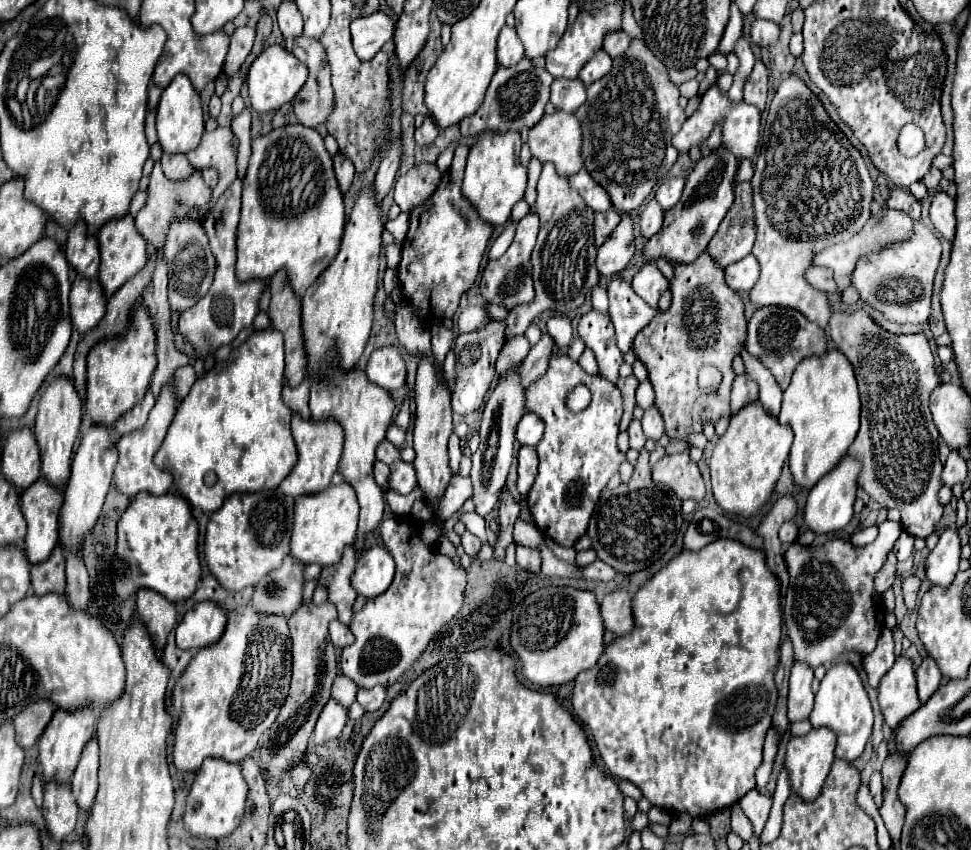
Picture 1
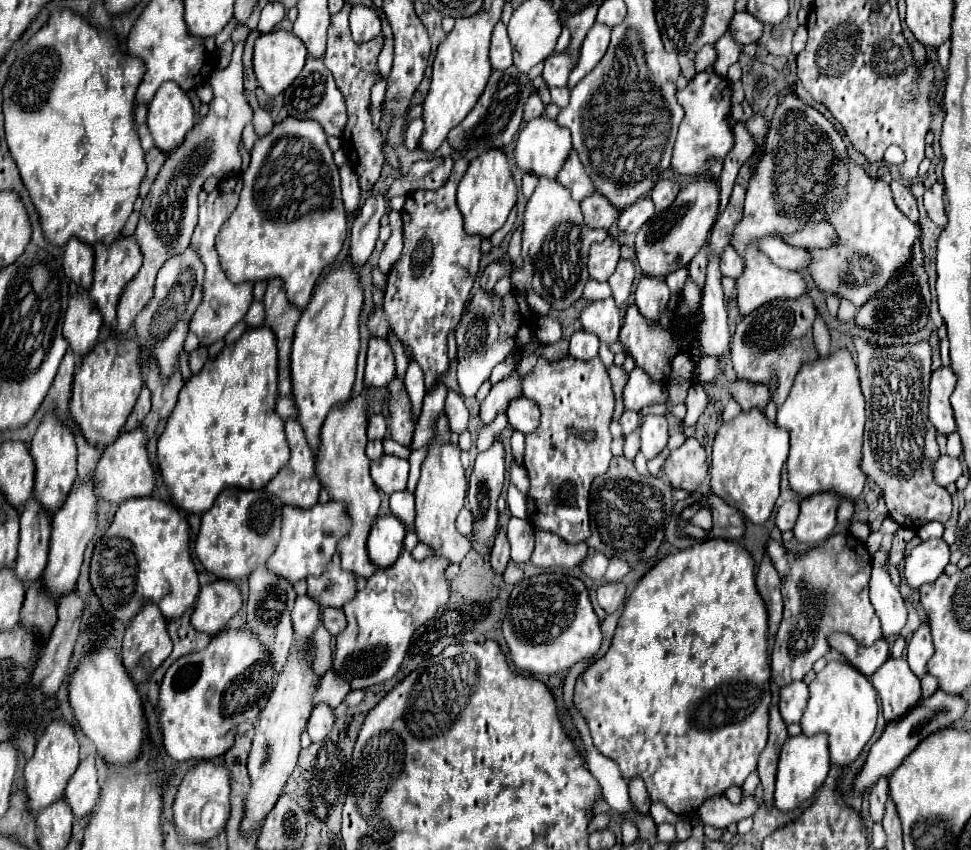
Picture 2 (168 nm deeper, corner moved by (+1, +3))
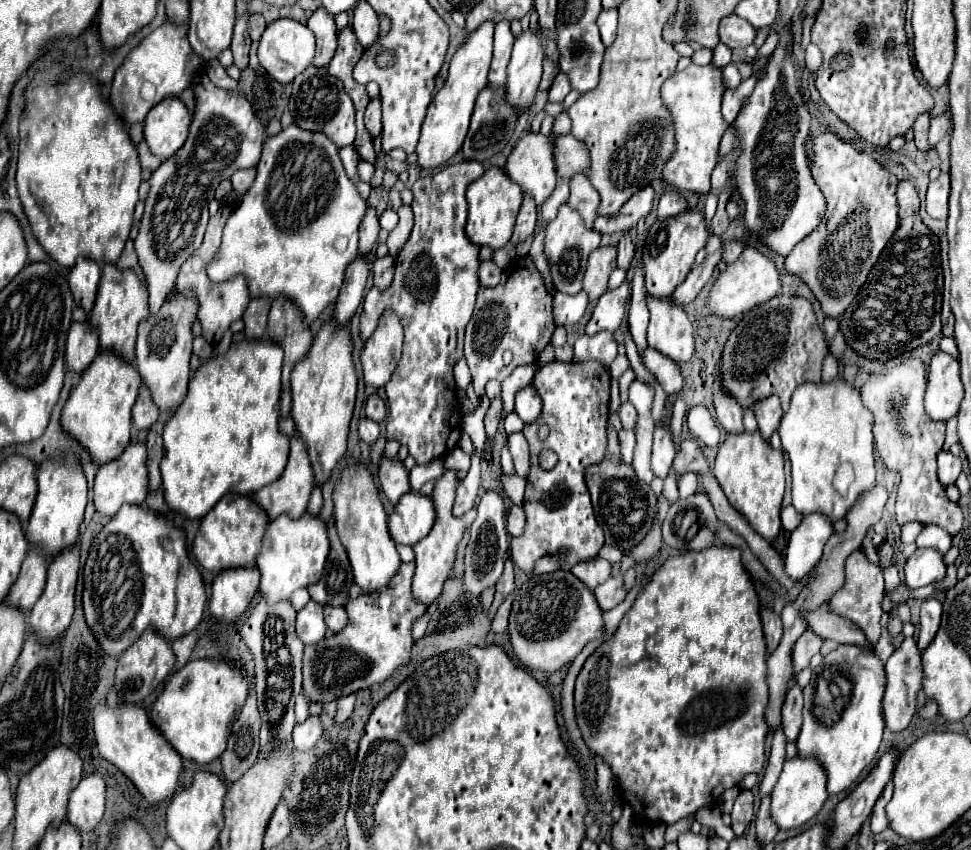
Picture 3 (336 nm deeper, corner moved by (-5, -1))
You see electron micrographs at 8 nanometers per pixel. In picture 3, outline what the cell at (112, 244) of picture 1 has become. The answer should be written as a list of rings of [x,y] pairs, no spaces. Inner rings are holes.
[[[102,265],[102,277],[98,285],[96,303],[90,311],[90,323],[100,331],[100,347],[114,349],[120,357],[132,361],[134,359],[134,343],[136,343],[136,327],[142,319],[148,317],[148,287],[138,277],[134,269],[120,271],[114,265]]]

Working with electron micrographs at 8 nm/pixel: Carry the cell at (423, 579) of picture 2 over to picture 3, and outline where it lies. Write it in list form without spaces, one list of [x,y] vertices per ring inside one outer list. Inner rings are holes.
[[[402,563],[386,589],[380,589],[378,593],[364,593],[346,605],[348,625],[340,633],[316,645],[316,649],[304,647],[304,693],[310,701],[328,703],[360,689],[380,685],[408,663],[412,625],[428,611],[424,603],[412,597],[412,575],[414,563]]]

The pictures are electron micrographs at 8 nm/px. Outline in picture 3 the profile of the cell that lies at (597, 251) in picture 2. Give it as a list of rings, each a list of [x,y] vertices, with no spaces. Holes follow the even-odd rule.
[[[614,245],[598,247],[590,253],[588,269],[584,275],[584,291],[588,293],[590,303],[596,303],[598,297],[606,291],[606,283],[614,267],[616,267],[616,247]]]

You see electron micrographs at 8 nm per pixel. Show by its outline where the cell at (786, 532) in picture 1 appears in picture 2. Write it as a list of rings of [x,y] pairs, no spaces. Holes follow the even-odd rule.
[[[786,501],[778,513],[776,513],[776,525],[780,531],[788,531],[794,527],[796,519],[798,519],[798,509],[800,509],[800,503],[798,501]]]

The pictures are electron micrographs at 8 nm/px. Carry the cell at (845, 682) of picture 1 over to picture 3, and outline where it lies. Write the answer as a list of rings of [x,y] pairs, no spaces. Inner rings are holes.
[[[840,645],[834,653],[828,653],[822,667],[814,669],[812,681],[804,687],[804,725],[796,741],[798,755],[814,757],[824,765],[828,775],[828,793],[840,793],[850,787],[878,753],[884,731],[884,691],[886,673],[882,661],[874,653],[856,649],[854,645]],[[830,671],[838,673],[832,673],[830,677]],[[838,675],[850,679],[852,693],[830,691],[830,685],[840,685]]]

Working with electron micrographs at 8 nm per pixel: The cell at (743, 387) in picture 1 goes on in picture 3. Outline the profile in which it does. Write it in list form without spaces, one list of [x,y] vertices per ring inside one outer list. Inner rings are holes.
[[[776,395],[764,397],[760,401],[756,401],[754,405],[754,415],[758,421],[758,429],[762,433],[764,439],[770,439],[772,431],[778,427],[780,419],[782,419],[782,407],[780,407],[780,399]]]

